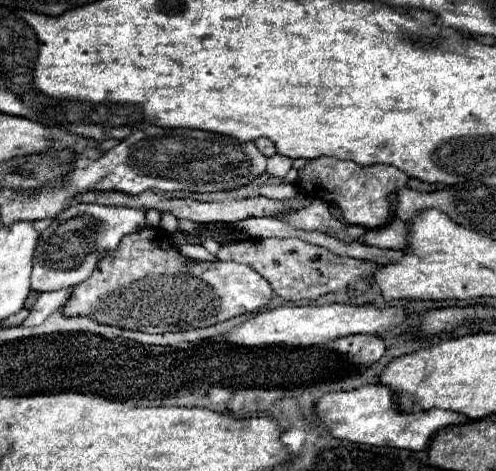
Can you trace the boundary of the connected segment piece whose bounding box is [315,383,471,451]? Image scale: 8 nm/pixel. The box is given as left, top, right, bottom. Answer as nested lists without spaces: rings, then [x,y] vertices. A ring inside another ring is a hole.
[[[365,385],[353,391],[335,391],[327,393],[317,403],[317,415],[321,419],[321,425],[325,425],[331,431],[331,437],[347,439],[353,443],[365,443],[365,445],[387,445],[397,449],[409,449],[409,451],[421,451],[427,449],[433,435],[441,429],[469,423],[471,419],[445,409],[429,409],[419,413],[405,413],[397,407],[397,395],[385,385]]]

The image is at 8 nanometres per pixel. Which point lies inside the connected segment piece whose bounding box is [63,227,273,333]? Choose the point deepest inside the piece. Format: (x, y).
(145, 285)

